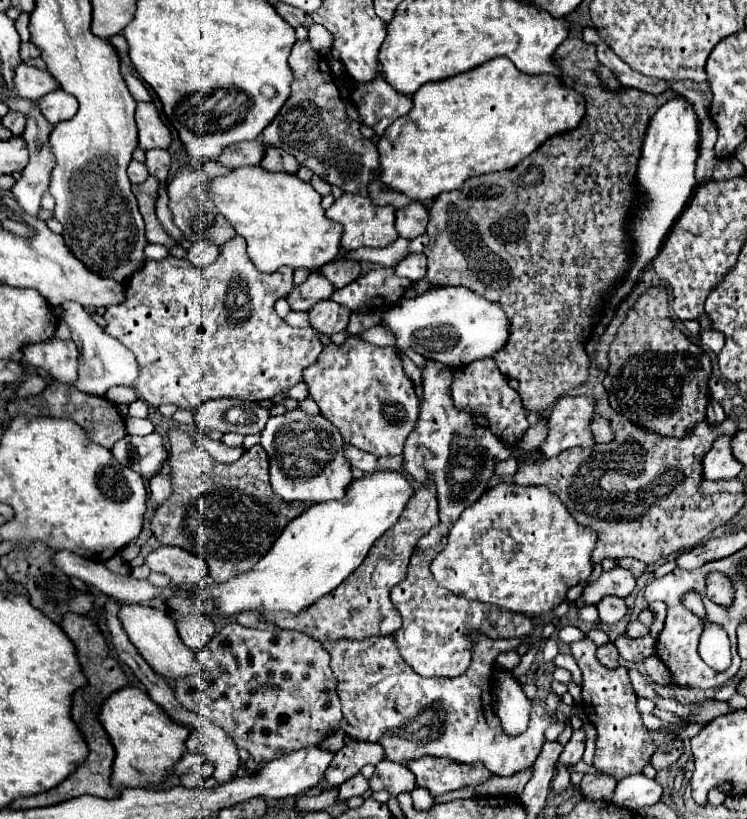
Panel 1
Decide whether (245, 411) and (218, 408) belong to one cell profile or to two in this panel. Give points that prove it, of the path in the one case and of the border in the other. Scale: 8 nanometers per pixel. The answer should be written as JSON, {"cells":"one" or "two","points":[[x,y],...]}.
{"cells":"one","points":[[234,403]]}

